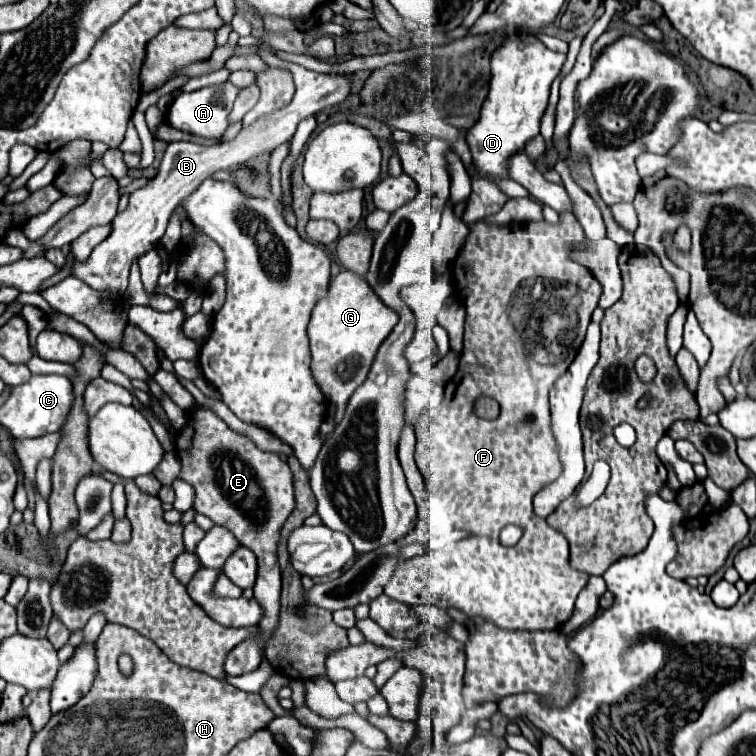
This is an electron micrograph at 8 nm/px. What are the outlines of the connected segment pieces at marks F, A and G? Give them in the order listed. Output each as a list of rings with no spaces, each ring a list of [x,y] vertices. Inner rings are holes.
[[[562,214],[560,224],[514,222],[508,226],[492,226],[476,222],[452,264],[454,288],[466,308],[464,350],[458,372],[446,386],[442,406],[426,410],[416,424],[418,444],[414,458],[428,490],[426,528],[427,533],[433,533],[433,539],[429,538],[423,545],[429,549],[425,554],[422,554],[422,543],[400,549],[398,557],[402,566],[384,590],[390,598],[406,604],[432,605],[435,611],[431,613],[430,626],[433,628],[446,632],[452,620],[447,610],[456,608],[468,617],[480,616],[506,630],[554,630],[570,618],[576,596],[588,582],[588,574],[574,570],[568,562],[568,540],[532,510],[534,494],[562,474],[558,444],[552,434],[548,394],[554,382],[564,376],[574,362],[584,342],[590,316],[602,296],[602,286],[594,274],[572,260],[572,248],[584,240],[586,234],[572,214]],[[500,352],[522,352],[520,360],[512,360],[518,362],[518,370],[504,374],[500,370]],[[480,396],[490,396],[500,404],[500,416],[496,420],[476,416],[474,402]],[[506,518],[514,518],[514,522],[524,528],[524,536],[516,546],[502,546],[498,540],[498,532],[508,524]],[[464,531],[474,532],[474,536],[464,540]]]
[[[224,82],[222,86],[208,86],[208,88],[200,88],[194,92],[182,92],[168,106],[166,122],[180,132],[188,132],[188,134],[194,134],[200,138],[208,138],[208,140],[220,138],[224,134],[224,130],[228,128],[226,118],[230,114],[230,106],[234,104],[236,94],[238,94],[238,88],[228,82]]]
[[[342,270],[330,284],[326,298],[322,298],[312,312],[312,320],[308,326],[310,350],[312,350],[312,374],[322,394],[344,406],[352,392],[366,380],[366,374],[372,366],[372,360],[398,324],[398,314],[388,308],[368,286],[364,278]]]

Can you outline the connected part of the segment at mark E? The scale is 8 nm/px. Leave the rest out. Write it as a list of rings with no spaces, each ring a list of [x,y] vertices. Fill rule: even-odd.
[[[202,406],[188,416],[186,426],[178,432],[176,450],[182,462],[180,478],[190,482],[196,490],[196,512],[232,530],[238,542],[250,548],[258,558],[254,600],[262,606],[264,614],[256,624],[256,636],[240,642],[226,658],[226,674],[240,676],[260,666],[266,644],[278,628],[282,578],[276,548],[282,524],[294,510],[294,478],[288,464],[282,462],[278,454],[258,450],[246,436],[230,430],[214,412]]]

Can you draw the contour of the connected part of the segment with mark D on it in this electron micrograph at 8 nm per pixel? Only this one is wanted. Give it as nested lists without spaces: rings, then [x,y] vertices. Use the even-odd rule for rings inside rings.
[[[514,34],[492,54],[490,92],[482,104],[480,120],[466,134],[472,166],[478,178],[472,178],[472,194],[468,196],[464,216],[488,216],[508,202],[498,180],[510,178],[510,158],[540,134],[540,120],[548,106],[550,84],[560,74],[564,62],[566,54],[548,50],[532,34]]]

